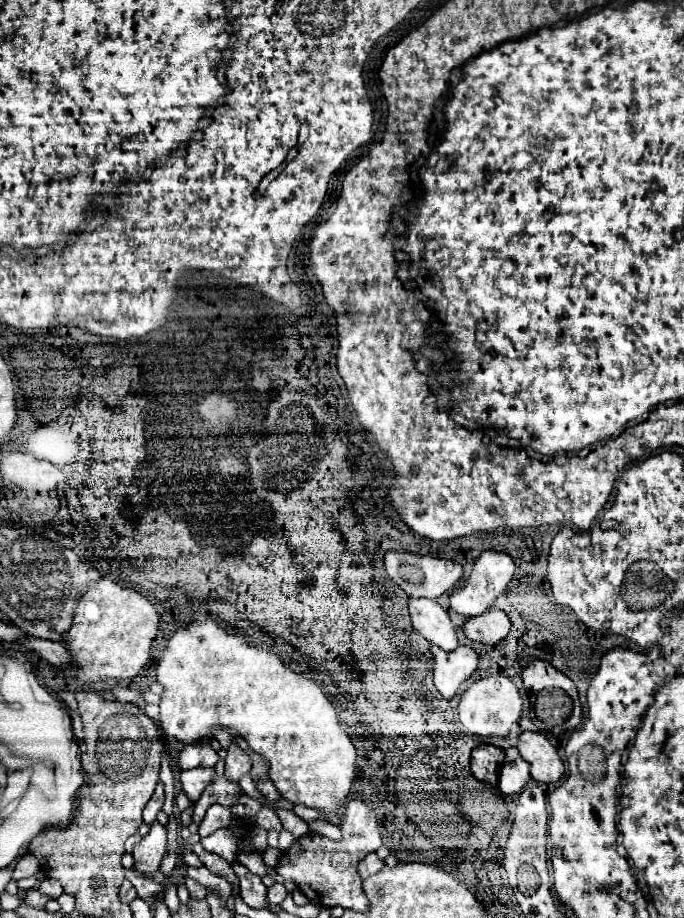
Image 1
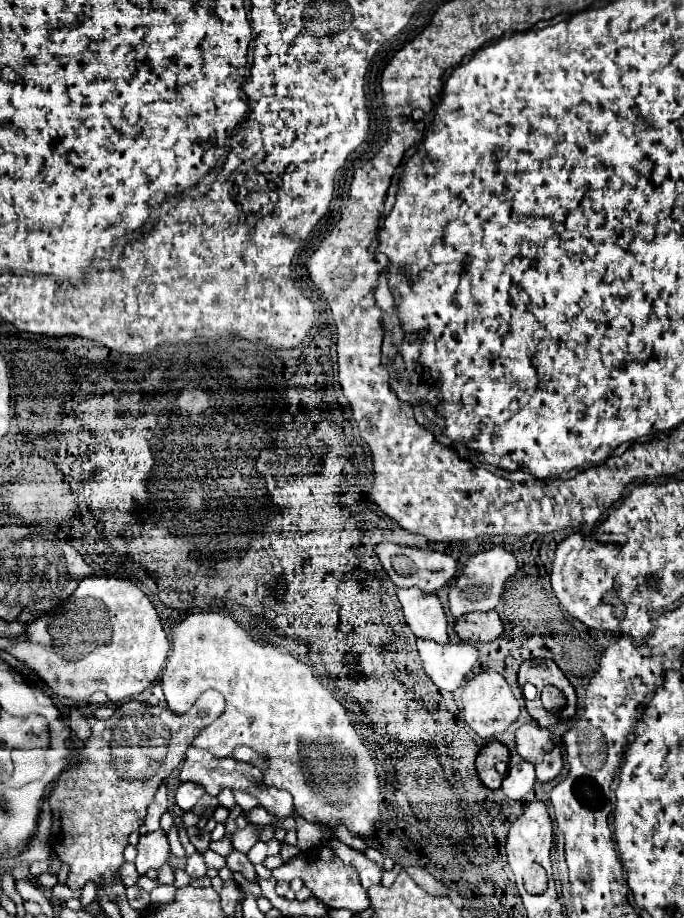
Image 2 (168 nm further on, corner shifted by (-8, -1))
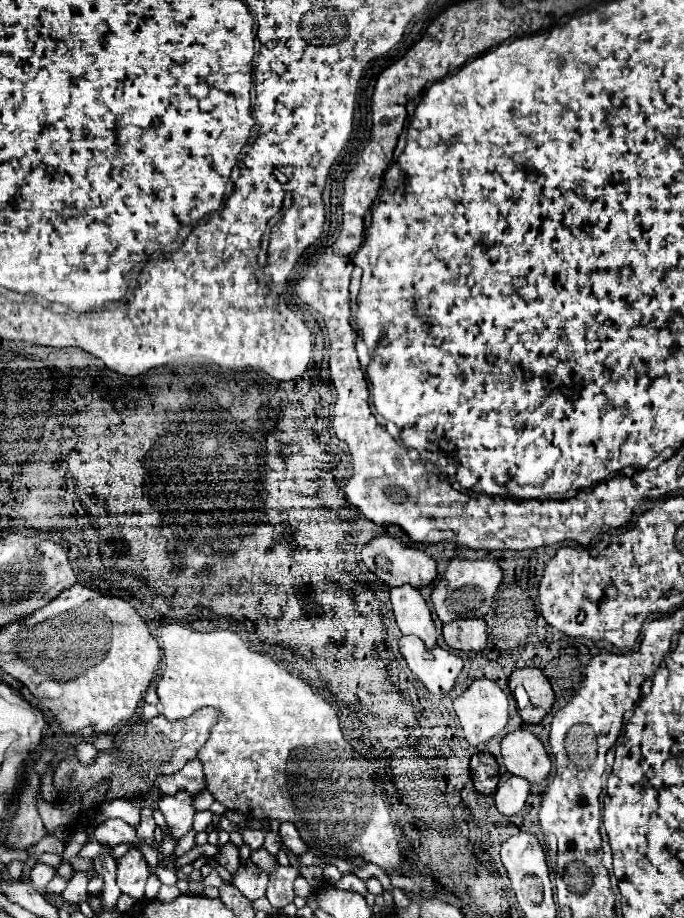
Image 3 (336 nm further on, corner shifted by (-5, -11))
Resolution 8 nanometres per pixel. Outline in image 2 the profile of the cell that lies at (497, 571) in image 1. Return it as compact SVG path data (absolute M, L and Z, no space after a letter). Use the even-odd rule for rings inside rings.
M493 547L471 557L467 565L461 569L461 575L457 577L455 585L449 589L449 611L453 613L453 617L461 617L473 611L487 613L495 609L501 603L501 593L507 579L513 577L515 571L517 571L517 559L503 547Z

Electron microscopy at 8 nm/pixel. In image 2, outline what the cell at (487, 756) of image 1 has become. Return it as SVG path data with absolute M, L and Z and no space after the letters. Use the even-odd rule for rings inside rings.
M489 741L477 755L477 775L489 789L499 789L503 775L497 773L495 765L503 761L509 763L509 749L499 741Z

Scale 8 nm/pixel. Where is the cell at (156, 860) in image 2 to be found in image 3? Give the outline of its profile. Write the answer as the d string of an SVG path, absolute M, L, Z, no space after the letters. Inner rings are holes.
M130 847L130 851L124 857L120 857L116 863L118 863L116 883L122 889L122 893L126 893L134 899L144 899L148 863L142 857L142 853L138 853L138 849Z

